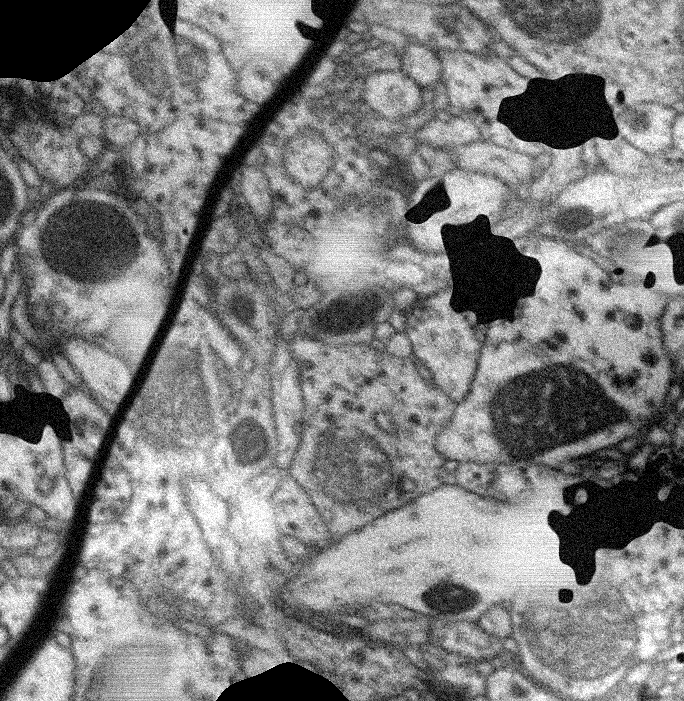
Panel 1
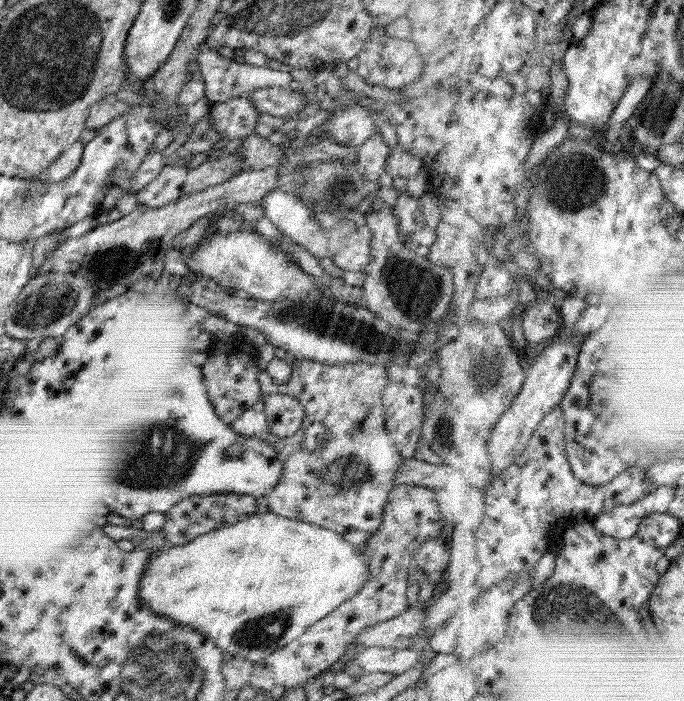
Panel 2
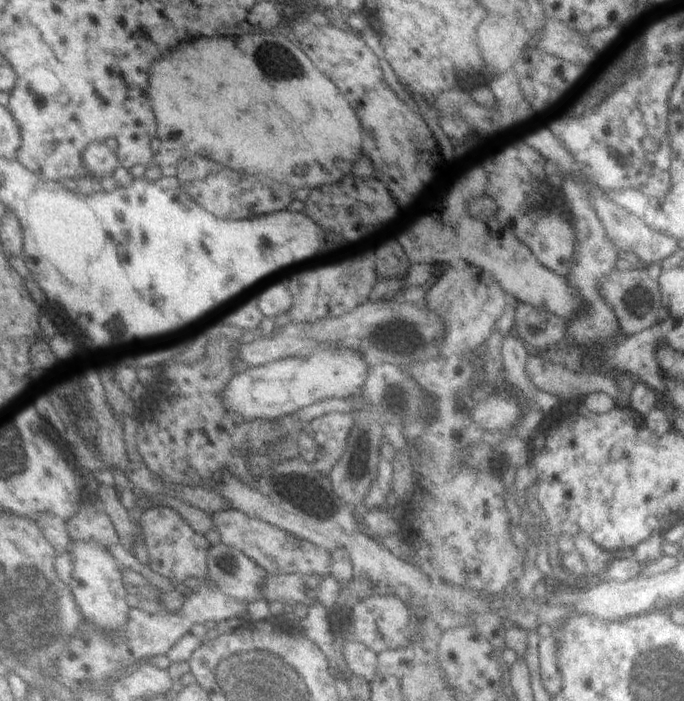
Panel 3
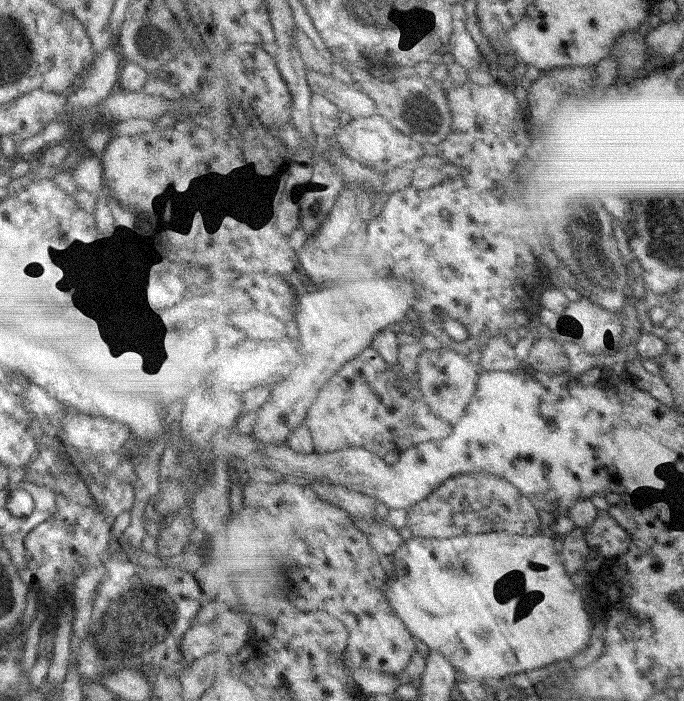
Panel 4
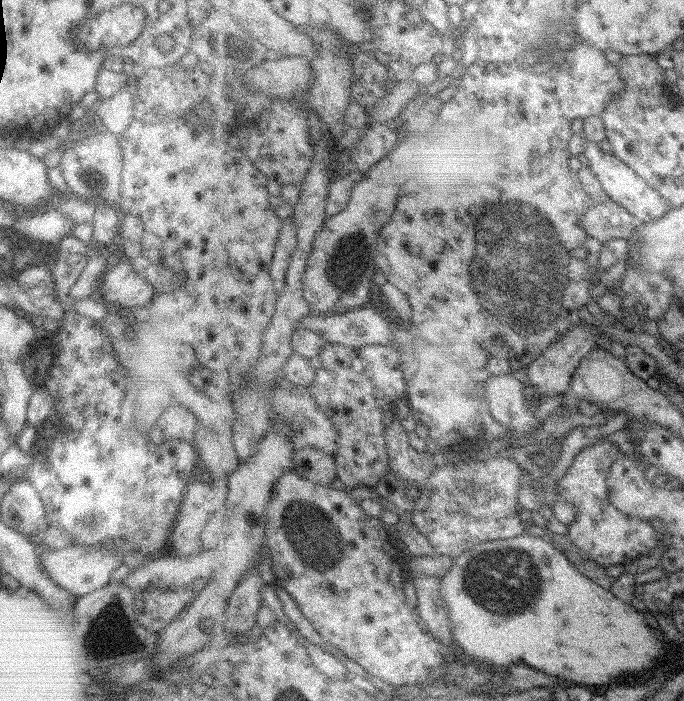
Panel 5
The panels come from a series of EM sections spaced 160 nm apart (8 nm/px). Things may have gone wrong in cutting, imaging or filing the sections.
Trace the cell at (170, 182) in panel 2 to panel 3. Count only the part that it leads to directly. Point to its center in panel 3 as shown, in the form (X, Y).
(272, 550)

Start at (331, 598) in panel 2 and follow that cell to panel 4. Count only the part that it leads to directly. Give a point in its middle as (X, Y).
(476, 599)

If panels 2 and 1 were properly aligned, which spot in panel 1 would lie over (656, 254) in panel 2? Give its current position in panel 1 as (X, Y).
(23, 328)

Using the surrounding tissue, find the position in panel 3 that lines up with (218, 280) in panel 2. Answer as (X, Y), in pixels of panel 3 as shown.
(201, 389)

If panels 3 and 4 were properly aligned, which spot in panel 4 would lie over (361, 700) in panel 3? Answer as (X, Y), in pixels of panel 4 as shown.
(286, 0)

